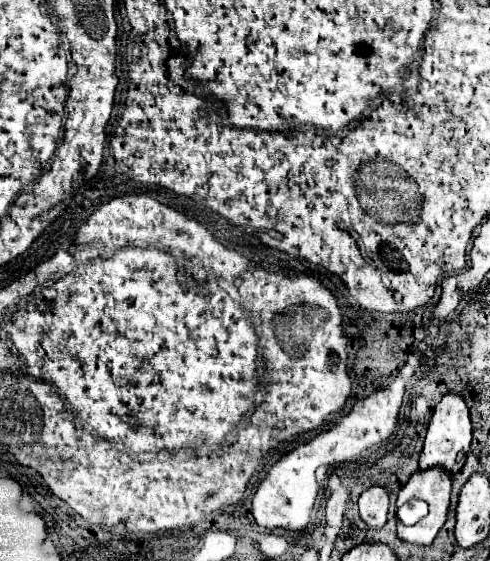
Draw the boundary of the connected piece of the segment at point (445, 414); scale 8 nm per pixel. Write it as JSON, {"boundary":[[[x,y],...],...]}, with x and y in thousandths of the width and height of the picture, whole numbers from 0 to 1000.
{"boundary":[[[912,702],[900,709],[900,717],[884,727],[884,742],[871,763],[867,791],[855,813],[855,838],[871,834],[904,834],[920,845],[933,845],[945,834],[949,809],[961,791],[961,749],[957,749],[957,727],[949,724],[941,706]]]}

